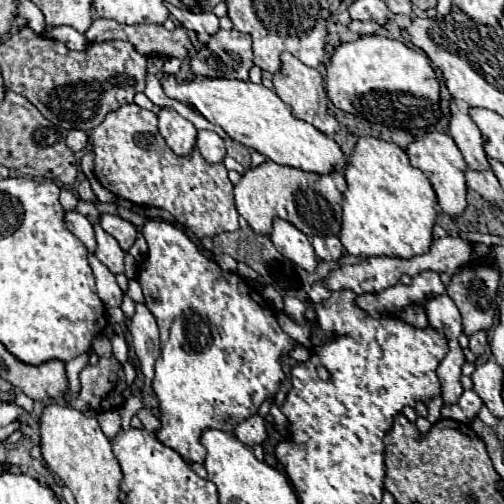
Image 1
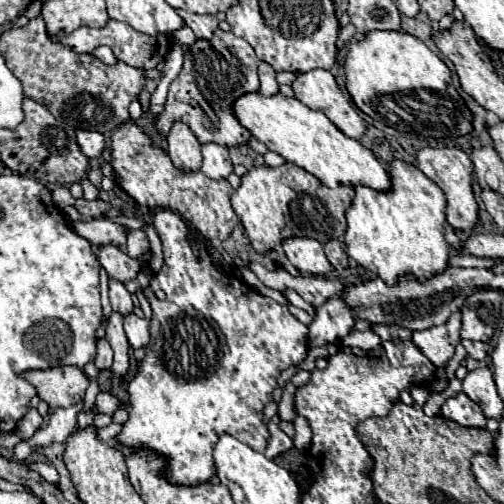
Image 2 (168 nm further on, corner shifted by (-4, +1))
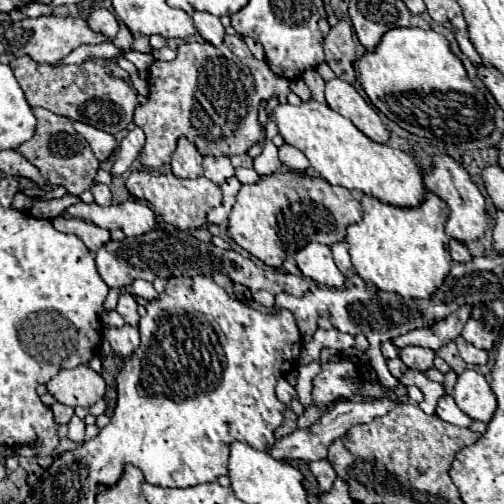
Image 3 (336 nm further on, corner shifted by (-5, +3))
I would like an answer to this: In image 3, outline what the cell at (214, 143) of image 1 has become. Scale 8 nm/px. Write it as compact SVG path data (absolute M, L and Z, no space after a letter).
M219 155L219 157L205 157L203 159L203 169L205 169L205 177L209 181L213 181L215 185L223 185L229 177L235 175L233 165L223 155Z

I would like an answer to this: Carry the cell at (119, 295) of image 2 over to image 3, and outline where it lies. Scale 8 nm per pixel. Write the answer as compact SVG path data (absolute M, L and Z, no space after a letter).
M123 293L123 295L119 297L119 303L117 303L117 311L119 311L119 313L121 313L121 317L125 319L125 323L129 323L129 325L133 325L133 327L137 327L137 325L139 325L137 303L135 303L135 299L133 299L131 295Z

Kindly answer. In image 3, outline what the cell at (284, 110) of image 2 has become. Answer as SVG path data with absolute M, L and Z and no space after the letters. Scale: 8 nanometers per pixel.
M315 99L305 101L299 107L289 103L277 105L273 119L277 121L285 143L301 149L307 155L311 167L331 185L341 185L349 191L361 191L395 207L417 207L423 203L423 171L415 157L407 151L371 141L349 119L341 117L329 105L317 103Z

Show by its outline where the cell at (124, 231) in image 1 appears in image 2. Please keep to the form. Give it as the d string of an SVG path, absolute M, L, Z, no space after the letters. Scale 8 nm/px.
M96 217L96 219L84 219L84 221L76 221L72 223L72 229L88 239L92 245L106 245L106 243L112 243L112 245L126 245L126 237L128 237L128 227L126 225L120 225L120 223L114 223L106 217Z

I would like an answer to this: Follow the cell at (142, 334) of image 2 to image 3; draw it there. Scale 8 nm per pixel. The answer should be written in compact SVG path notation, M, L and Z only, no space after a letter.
M123 325L123 327L105 327L105 337L113 349L115 355L127 359L137 347L139 347L139 329L131 327L131 325Z

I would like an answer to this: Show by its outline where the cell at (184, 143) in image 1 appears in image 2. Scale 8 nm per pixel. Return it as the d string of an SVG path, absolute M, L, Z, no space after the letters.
M176 121L166 135L168 141L168 155L184 171L196 171L202 165L200 143L190 127L182 121Z

